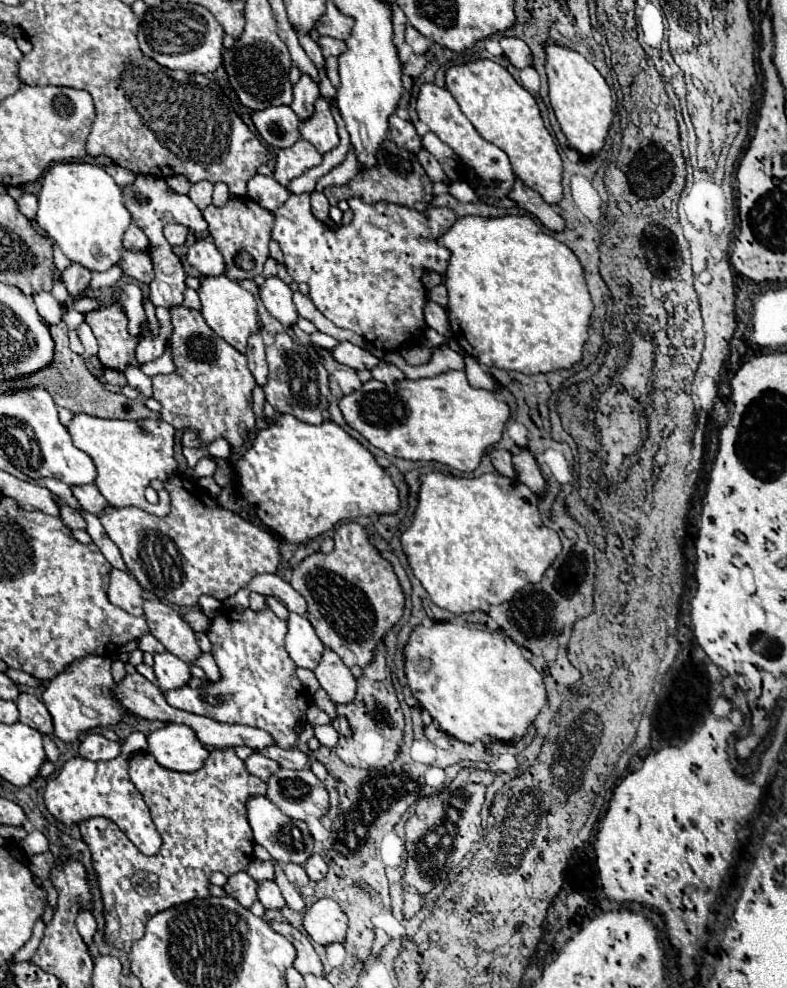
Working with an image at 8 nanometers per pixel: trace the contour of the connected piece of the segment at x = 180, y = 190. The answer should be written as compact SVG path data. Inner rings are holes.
M169 176L165 182L167 182L167 188L177 194L187 194L191 188L191 182L185 176Z

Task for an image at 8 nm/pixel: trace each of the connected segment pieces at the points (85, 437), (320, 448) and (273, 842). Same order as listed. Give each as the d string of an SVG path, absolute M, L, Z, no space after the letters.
M75 414L69 424L73 444L89 454L97 466L95 486L115 508L135 506L155 516L167 516L171 510L169 494L159 494L157 504L145 500L145 488L153 478L167 482L177 474L177 462L173 458L175 428L163 420L105 420L89 414Z
M291 414L275 416L265 430L257 432L253 446L239 460L237 468L237 492L251 504L255 518L259 518L287 542L309 542L345 520L357 516L395 514L401 506L399 490L387 470L379 466L375 456L359 440L349 436L331 420L311 426Z
M255 796L247 802L247 810L249 810L249 824L253 828L253 836L255 842L261 844L273 860L277 862L295 862L295 864L305 864L307 858L311 858L313 854L313 836L307 828L305 822L295 820L295 834L293 834L293 820L289 816L285 816L273 802L269 802L265 796Z

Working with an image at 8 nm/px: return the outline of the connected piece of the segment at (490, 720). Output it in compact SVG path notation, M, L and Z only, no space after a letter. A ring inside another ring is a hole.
M435 622L433 626L423 626L423 624L415 626L413 632L411 632L411 638L409 638L409 644L407 644L407 648L405 648L405 674L407 674L409 686L411 686L411 690L413 690L413 696L415 696L415 698L421 702L421 706L433 716L433 720L439 722L441 730L447 732L449 736L461 740L461 742L467 742L467 744L471 744L471 742L475 742L475 740L479 740L479 742L513 742L513 740L515 740L515 742L517 742L517 740L521 740L521 738L527 734L529 726L533 724L533 720L535 720L535 716L541 712L541 708L547 706L547 692L545 692L545 684L543 684L541 674L533 668L531 662L527 662L527 660L523 658L521 648L519 648L505 632L501 632L501 630L491 630L491 628L487 628L484 624Z

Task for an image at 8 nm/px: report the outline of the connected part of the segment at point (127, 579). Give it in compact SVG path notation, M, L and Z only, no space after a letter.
M111 570L109 600L133 616L143 616L143 588L129 572Z

